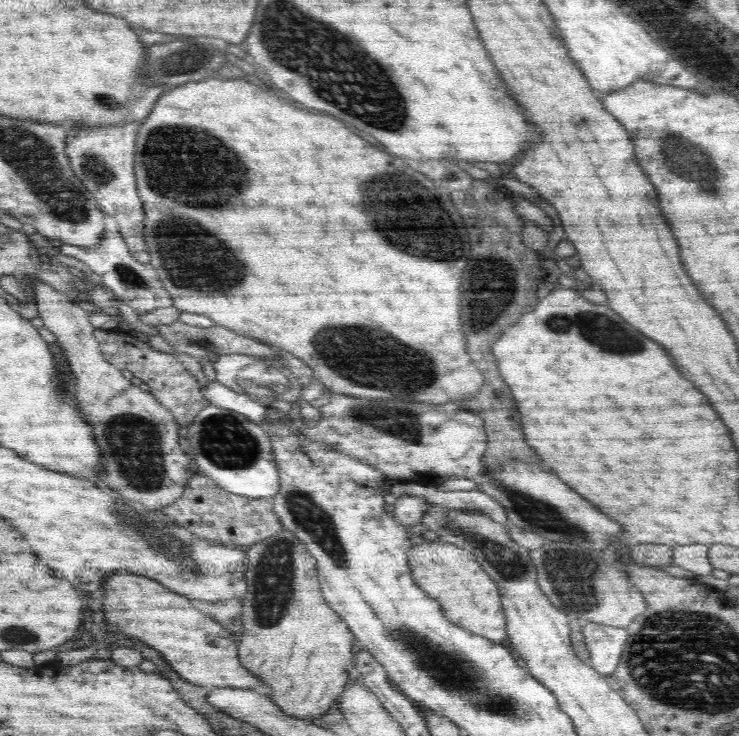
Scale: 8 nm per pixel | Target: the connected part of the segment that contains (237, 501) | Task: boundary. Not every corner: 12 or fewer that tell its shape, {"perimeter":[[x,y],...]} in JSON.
{"perimeter":[[202,474],[163,513],[196,539],[245,548],[274,536],[271,498]]}

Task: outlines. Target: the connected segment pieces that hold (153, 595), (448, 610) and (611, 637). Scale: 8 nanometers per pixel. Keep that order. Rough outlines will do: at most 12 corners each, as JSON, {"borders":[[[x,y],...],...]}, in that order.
{"borders":[[[150,578],[104,582],[110,630],[156,648],[183,680],[258,688],[238,642]],[[440,539],[408,554],[414,582],[450,622],[507,640],[498,586]],[[585,622],[591,667],[614,675],[627,630]]]}

